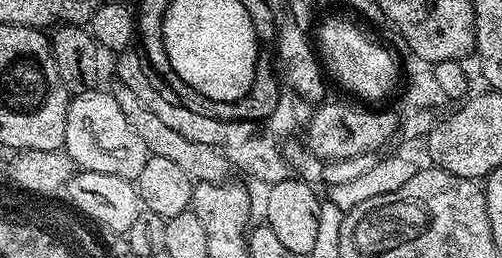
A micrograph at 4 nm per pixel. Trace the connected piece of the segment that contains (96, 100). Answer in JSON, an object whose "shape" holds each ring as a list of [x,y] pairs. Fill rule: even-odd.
{"shape":[[[91,89],[86,92],[75,94],[68,102],[66,139],[63,150],[68,157],[85,169],[85,172],[96,172],[100,174],[118,175],[133,182],[142,170],[150,156],[146,143],[139,137],[138,131],[134,130],[126,115],[122,112],[122,107],[118,103],[115,94],[111,92]]]}

